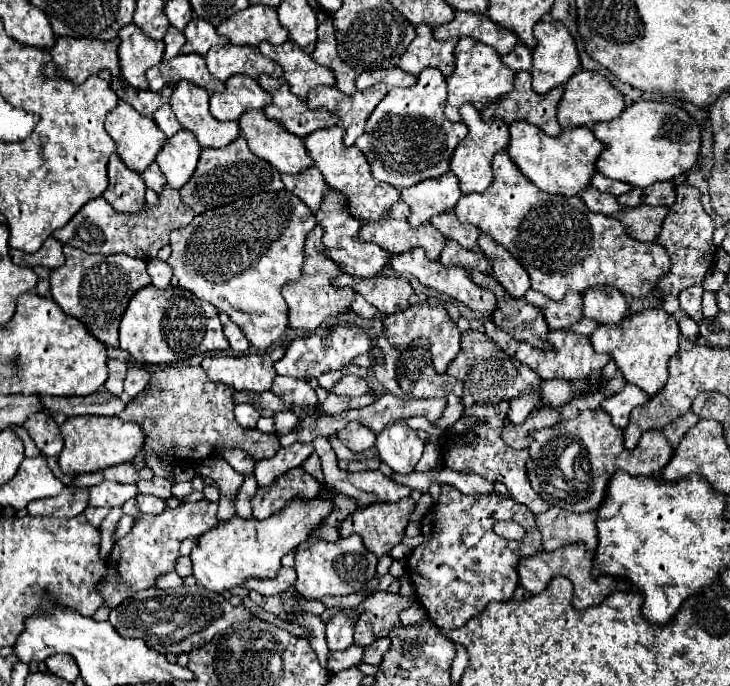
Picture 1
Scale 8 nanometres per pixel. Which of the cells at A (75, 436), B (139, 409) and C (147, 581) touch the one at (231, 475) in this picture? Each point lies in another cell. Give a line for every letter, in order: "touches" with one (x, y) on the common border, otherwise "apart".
A: apart
B: touches (205, 457)
C: touches (216, 511)

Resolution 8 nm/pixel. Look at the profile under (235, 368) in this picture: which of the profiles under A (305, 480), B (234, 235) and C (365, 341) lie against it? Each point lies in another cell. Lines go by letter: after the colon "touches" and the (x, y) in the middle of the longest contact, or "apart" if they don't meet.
A: apart
B: touches (262, 352)
C: touches (275, 368)

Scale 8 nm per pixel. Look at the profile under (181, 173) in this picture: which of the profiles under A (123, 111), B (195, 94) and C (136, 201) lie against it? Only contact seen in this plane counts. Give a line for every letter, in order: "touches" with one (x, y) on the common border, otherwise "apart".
A: touches (160, 149)
B: touches (193, 135)
C: apart

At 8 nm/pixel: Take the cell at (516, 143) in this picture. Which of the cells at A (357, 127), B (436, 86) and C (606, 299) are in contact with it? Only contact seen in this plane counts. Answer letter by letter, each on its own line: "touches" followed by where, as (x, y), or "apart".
A: apart
B: apart
C: apart

